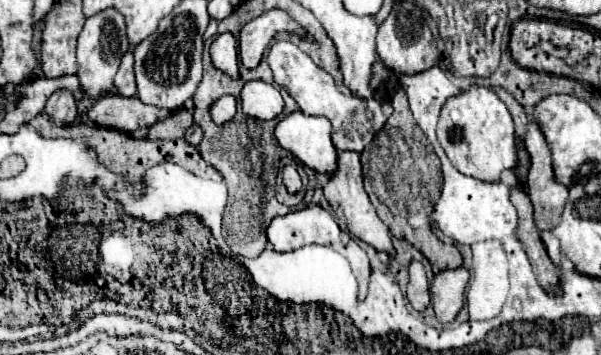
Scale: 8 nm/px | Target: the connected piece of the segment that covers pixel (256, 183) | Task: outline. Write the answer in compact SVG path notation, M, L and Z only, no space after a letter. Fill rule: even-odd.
M212 37L210 41L204 43L203 77L196 89L196 95L192 97L198 103L198 107L194 109L194 123L198 127L202 127L202 131L204 131L204 139L198 147L198 151L204 157L204 161L210 163L224 177L224 181L228 185L228 205L226 205L224 221L222 221L222 231L224 231L224 239L226 239L228 247L232 249L234 255L258 257L266 247L266 241L268 241L266 239L266 229L268 229L270 221L276 215L288 215L290 213L290 207L278 203L276 195L274 195L276 161L286 155L286 151L278 145L278 141L274 139L274 133L272 133L272 127L276 125L276 119L274 121L258 121L258 119L246 117L240 111L240 113L236 113L236 117L232 121L228 121L224 125L216 125L208 115L208 107L214 101L214 97L220 97L220 95L240 97L240 89L244 87L246 81L260 79L260 81L272 83L272 75L268 73L266 67L256 67L256 69L248 71L239 60L240 78L232 79L232 77L228 77L224 71L216 69L212 65L210 45L212 45L214 39L216 37Z

